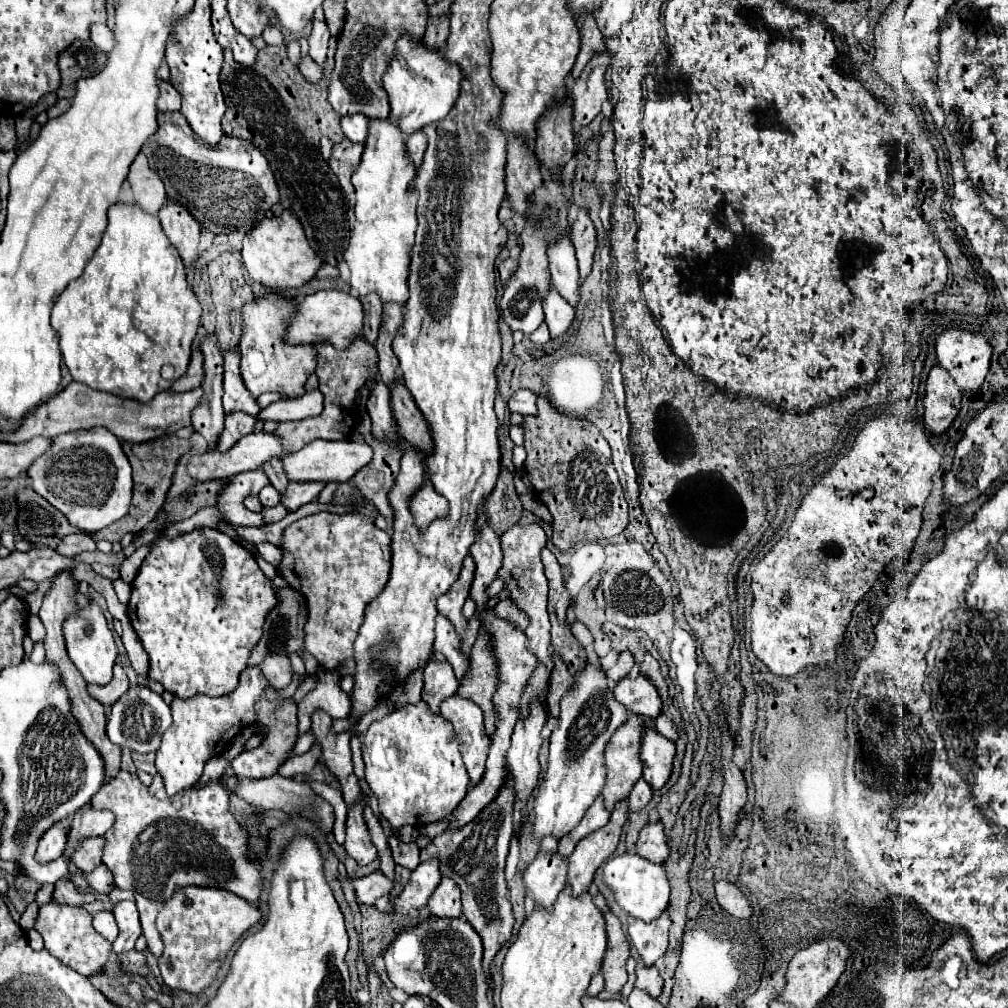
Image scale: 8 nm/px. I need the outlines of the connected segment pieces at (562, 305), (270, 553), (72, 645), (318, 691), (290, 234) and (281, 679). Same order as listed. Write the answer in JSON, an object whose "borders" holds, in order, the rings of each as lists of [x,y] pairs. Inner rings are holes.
{"borders":[[[[553,289],[547,295],[547,301],[543,301],[543,311],[551,339],[563,335],[575,319],[575,309],[567,301],[563,301],[563,297],[559,297],[559,293],[555,293]]],[[[263,543],[263,545],[257,545],[257,551],[259,551],[259,555],[265,559],[265,561],[269,561],[271,565],[279,565],[281,563],[281,549],[279,547],[275,547],[275,545],[271,545],[271,543]]],[[[87,603],[85,607],[77,607],[77,611],[71,613],[63,623],[63,637],[67,643],[69,659],[79,669],[79,673],[87,683],[105,685],[107,681],[111,681],[113,665],[117,659],[117,645],[111,629],[107,627],[105,615],[97,603]]],[[[320,669],[317,671],[319,683],[311,689],[299,707],[299,733],[305,733],[311,727],[311,717],[315,709],[325,709],[333,719],[345,719],[351,711],[351,699],[339,687],[340,675],[337,671]]],[[[285,209],[281,215],[271,219],[261,219],[243,239],[241,247],[243,263],[249,271],[249,277],[257,283],[263,283],[271,291],[285,291],[293,287],[301,287],[309,279],[315,277],[317,269],[321,267],[321,257],[309,247],[305,229],[295,215],[293,209]]],[[[271,653],[265,657],[265,661],[259,667],[261,667],[261,671],[267,677],[271,687],[285,689],[291,683],[291,663],[285,655]]]]}

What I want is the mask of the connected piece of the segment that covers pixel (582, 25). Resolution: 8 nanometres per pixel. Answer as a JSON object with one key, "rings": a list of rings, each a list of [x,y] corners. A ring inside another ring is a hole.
{"rings":[[[585,13],[577,19],[577,27],[579,27],[579,33],[581,33],[581,51],[579,51],[579,57],[571,69],[571,75],[577,79],[579,73],[583,71],[583,67],[599,53],[605,51],[605,43],[603,43],[603,37],[601,37],[601,31],[595,23],[595,19],[591,17],[591,13]]]}

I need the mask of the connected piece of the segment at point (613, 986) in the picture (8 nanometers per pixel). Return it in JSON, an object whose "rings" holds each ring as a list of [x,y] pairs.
{"rings":[[[611,911],[605,913],[605,921],[607,921],[607,937],[609,937],[609,947],[603,961],[605,991],[617,993],[627,983],[627,959],[631,957],[629,953],[631,947],[623,935],[621,921]]]}

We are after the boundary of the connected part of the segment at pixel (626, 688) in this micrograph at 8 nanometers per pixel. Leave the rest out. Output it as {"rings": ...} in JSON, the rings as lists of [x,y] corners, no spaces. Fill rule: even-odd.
{"rings":[[[639,673],[633,679],[623,677],[615,687],[615,699],[621,701],[631,713],[651,719],[655,719],[663,707],[663,699],[659,697],[657,687],[645,673]]]}

